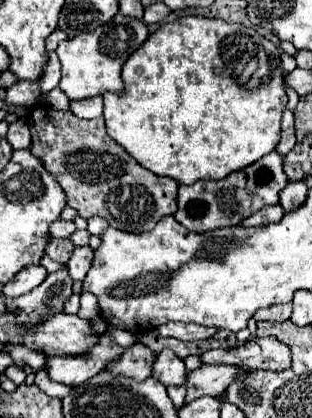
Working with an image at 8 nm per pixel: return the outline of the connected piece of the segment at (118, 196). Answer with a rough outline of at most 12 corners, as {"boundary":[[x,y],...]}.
{"boundary":[[37,104],[31,152],[83,218],[149,232],[177,182],[105,132]]}

